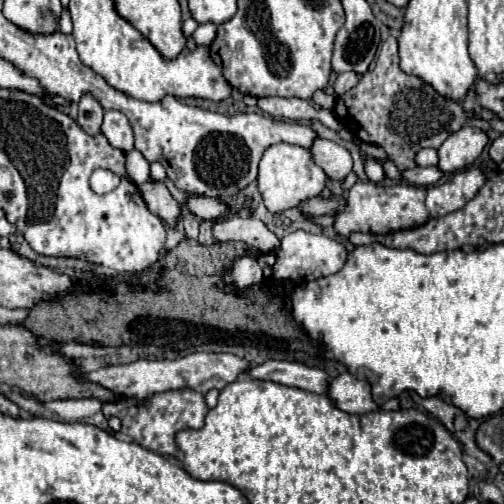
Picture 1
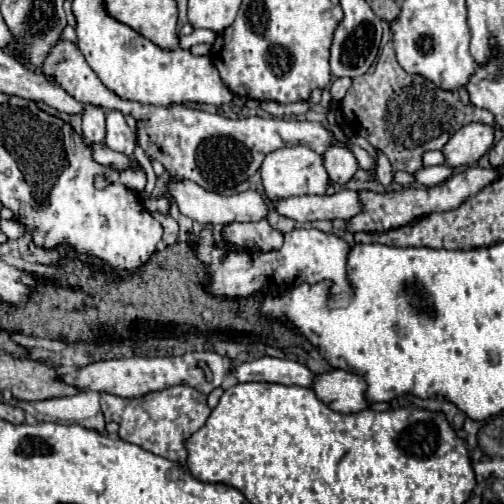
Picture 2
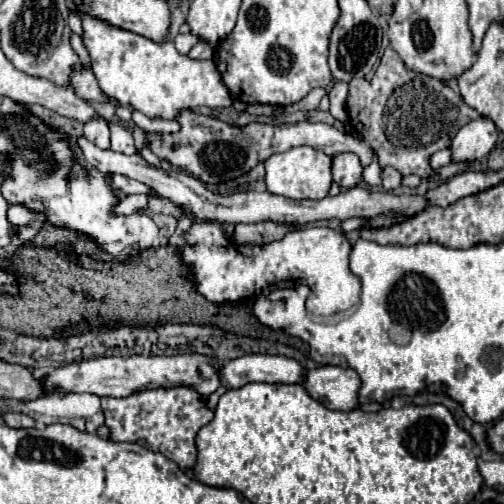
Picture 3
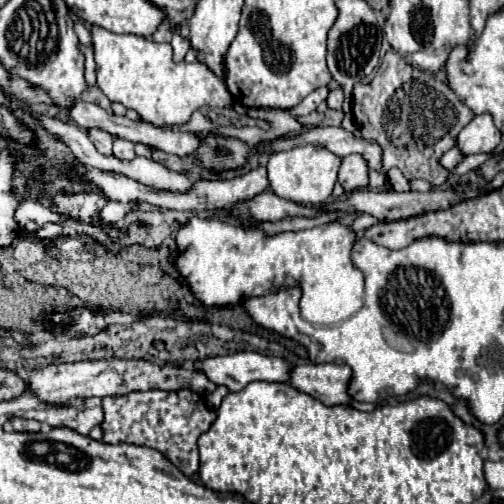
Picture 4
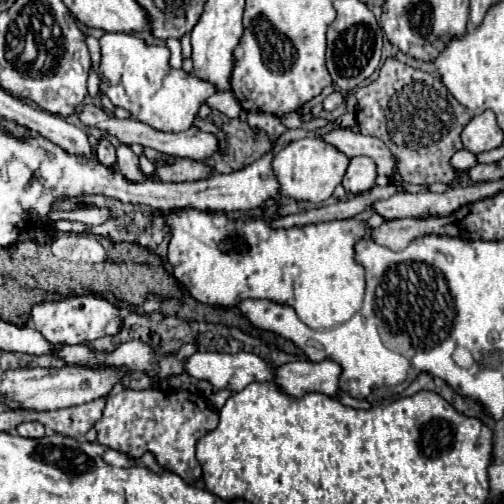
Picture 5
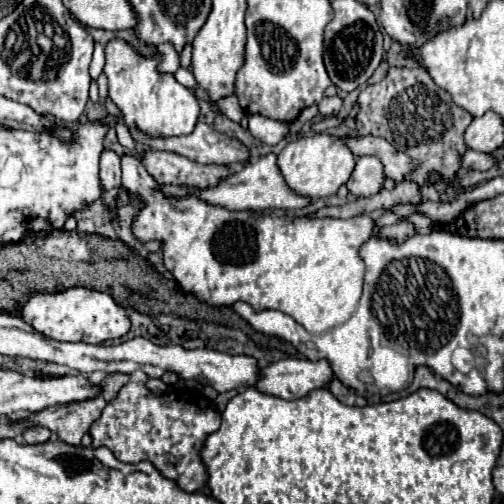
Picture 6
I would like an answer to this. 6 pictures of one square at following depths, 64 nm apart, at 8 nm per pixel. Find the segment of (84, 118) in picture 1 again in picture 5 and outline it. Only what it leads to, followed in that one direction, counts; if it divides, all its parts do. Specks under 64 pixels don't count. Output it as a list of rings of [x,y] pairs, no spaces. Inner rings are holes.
[[[100,140],[96,152],[98,152],[98,160],[100,160],[100,164],[106,166],[108,170],[114,170],[114,172],[116,172],[116,148],[114,148],[110,142]]]

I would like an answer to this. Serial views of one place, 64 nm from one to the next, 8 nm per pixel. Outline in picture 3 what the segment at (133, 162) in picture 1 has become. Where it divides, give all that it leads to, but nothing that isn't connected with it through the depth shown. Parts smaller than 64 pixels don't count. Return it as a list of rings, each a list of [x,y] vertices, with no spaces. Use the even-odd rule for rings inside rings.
[[[112,174],[112,176],[108,176],[108,184],[110,184],[110,188],[112,188],[112,194],[118,198],[118,200],[124,200],[126,196],[130,196],[130,194],[146,194],[146,196],[154,196],[154,198],[158,198],[154,192],[152,192],[152,188],[148,188],[146,184],[140,184],[140,182],[136,182],[136,180],[128,180],[126,176],[120,176],[120,174]]]

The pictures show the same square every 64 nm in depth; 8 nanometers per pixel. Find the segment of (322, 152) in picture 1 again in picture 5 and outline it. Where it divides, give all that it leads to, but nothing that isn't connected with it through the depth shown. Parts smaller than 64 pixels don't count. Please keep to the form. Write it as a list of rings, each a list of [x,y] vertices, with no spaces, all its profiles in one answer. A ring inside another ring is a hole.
[[[358,156],[350,160],[348,172],[342,180],[342,186],[346,188],[346,192],[358,194],[358,192],[368,192],[376,186],[376,162],[368,156]]]

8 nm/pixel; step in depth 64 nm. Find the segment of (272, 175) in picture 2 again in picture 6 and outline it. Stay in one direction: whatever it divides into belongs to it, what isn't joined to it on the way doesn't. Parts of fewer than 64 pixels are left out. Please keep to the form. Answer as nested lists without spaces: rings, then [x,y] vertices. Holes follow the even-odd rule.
[[[314,134],[314,136],[298,138],[278,154],[278,166],[286,178],[286,184],[296,194],[310,198],[326,198],[336,194],[338,188],[350,180],[356,160],[358,158],[348,148],[348,144],[342,138],[330,134]]]

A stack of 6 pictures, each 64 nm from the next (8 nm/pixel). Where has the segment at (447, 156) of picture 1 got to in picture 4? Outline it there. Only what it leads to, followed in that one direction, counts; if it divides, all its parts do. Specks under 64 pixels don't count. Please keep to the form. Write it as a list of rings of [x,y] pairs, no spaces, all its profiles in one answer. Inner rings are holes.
[[[490,114],[474,116],[470,124],[466,124],[458,134],[458,148],[464,154],[478,154],[478,152],[494,152],[500,144],[502,134],[494,126]]]

